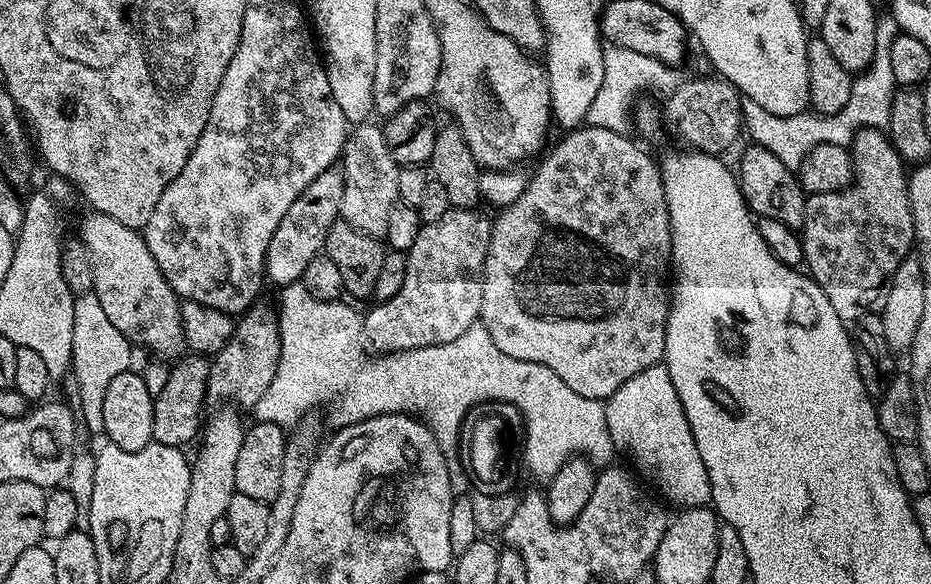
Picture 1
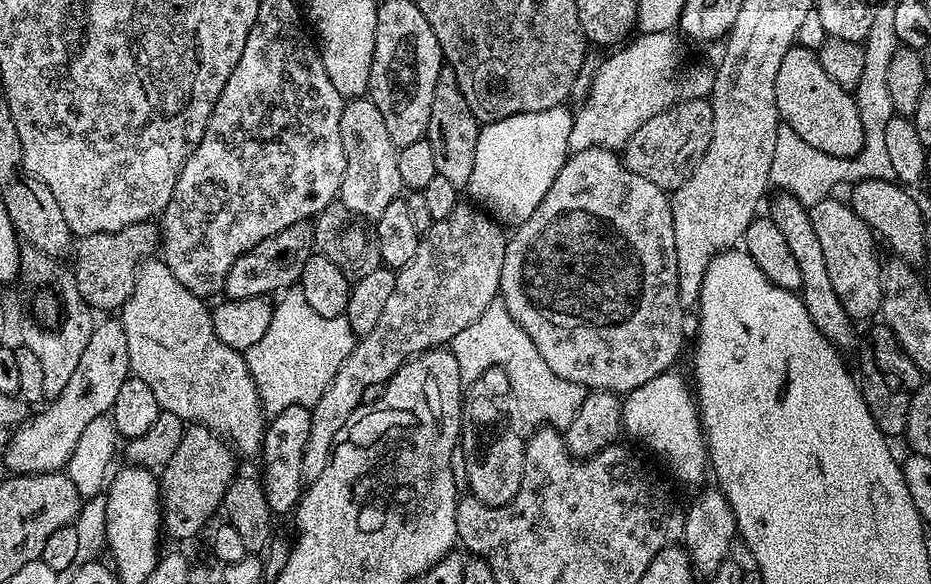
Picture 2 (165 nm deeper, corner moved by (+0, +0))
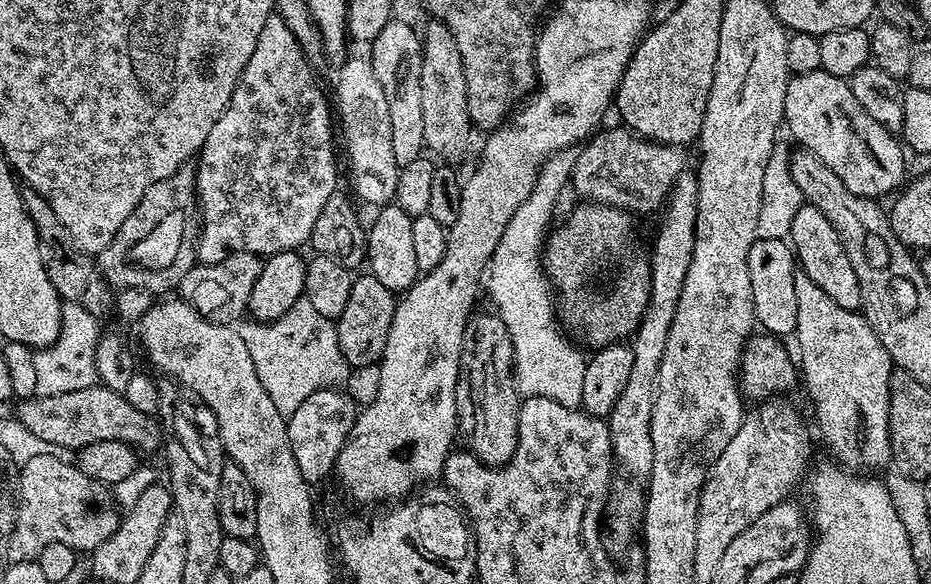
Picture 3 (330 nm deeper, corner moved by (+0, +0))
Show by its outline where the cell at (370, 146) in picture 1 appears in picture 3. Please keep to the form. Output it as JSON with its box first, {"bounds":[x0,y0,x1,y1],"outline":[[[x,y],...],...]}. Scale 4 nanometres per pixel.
{"bounds":[334,55,401,206],"outline":[[[367,55],[351,56],[339,65],[340,73],[336,76],[334,106],[338,115],[338,128],[344,134],[344,144],[348,150],[348,172],[352,175],[352,188],[357,196],[355,199],[383,206],[396,195],[401,169],[392,148],[390,106],[378,83],[378,77],[374,75],[371,59]]]}

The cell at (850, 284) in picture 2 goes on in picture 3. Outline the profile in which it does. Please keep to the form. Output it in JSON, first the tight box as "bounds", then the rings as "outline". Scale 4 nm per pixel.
{"bounds":[790,202,862,312],"outline":[[[805,202],[794,216],[794,226],[790,233],[792,251],[798,261],[799,269],[808,275],[842,310],[860,312],[862,309],[862,286],[858,286],[858,274],[846,258],[846,250],[838,238],[838,230],[830,226],[826,214],[814,205]]]}

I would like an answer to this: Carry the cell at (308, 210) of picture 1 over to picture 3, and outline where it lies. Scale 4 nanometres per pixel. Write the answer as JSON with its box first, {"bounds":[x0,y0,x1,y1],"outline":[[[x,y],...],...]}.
{"bounds":[178,252,261,325],"outline":[[[235,252],[217,264],[197,263],[190,269],[186,278],[182,278],[178,289],[179,299],[184,300],[198,314],[202,314],[215,324],[231,325],[240,315],[245,315],[250,290],[254,290],[254,282],[260,273],[261,257],[253,252]]]}

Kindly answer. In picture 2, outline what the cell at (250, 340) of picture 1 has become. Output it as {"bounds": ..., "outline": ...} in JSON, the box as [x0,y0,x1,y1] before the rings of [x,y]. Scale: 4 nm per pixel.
{"bounds":[159,424,238,540],"outline":[[[188,424],[174,458],[159,473],[162,528],[176,540],[188,540],[204,528],[215,512],[221,511],[224,495],[238,474],[237,453],[225,437],[210,431],[205,424]]]}

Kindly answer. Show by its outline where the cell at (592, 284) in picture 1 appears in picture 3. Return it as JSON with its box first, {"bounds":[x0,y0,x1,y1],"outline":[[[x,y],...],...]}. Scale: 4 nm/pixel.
{"bounds":[542,202,652,350],"outline":[[[580,202],[577,205],[561,224],[559,221],[547,233],[542,247],[542,267],[549,285],[554,289],[563,327],[573,328],[589,344],[589,349],[595,350],[635,337],[652,297],[652,265],[646,252],[644,256],[640,249],[639,242],[632,237],[634,216],[631,211],[595,202]]]}

